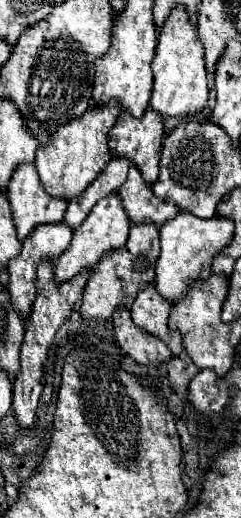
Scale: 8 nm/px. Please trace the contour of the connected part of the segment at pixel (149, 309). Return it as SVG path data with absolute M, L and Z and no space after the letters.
M147 286L147 290L141 290L131 306L131 320L143 332L163 340L173 354L181 354L183 348L181 348L179 332L169 332L167 328L169 310L171 310L171 302L161 298L155 286Z

